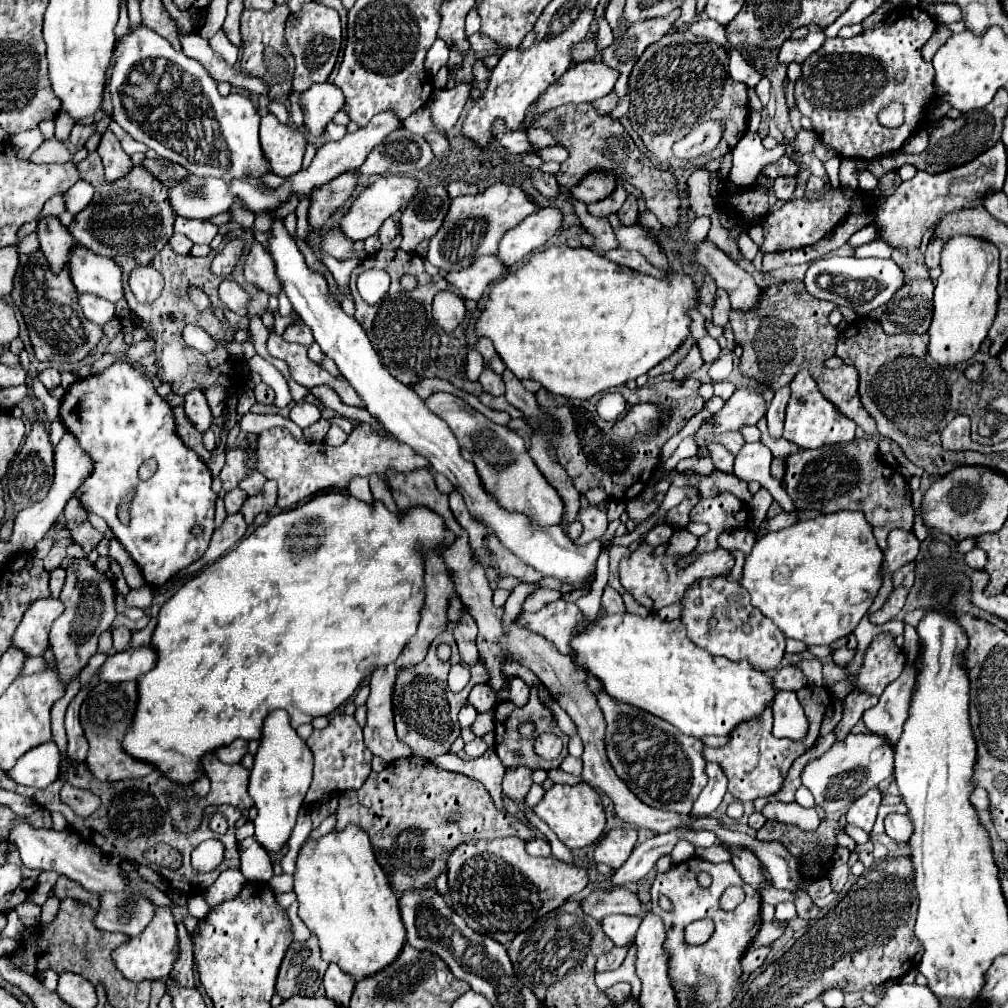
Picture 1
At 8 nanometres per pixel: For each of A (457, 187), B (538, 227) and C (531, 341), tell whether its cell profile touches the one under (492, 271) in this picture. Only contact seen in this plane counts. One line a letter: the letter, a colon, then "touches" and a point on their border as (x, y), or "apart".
A: apart
B: touches (502, 262)
C: touches (498, 279)

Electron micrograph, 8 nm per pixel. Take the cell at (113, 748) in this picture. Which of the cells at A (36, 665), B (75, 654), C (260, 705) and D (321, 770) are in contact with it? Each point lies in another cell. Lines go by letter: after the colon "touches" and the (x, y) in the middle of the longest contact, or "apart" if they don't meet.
A: apart
B: apart
C: touches (127, 731)
D: apart

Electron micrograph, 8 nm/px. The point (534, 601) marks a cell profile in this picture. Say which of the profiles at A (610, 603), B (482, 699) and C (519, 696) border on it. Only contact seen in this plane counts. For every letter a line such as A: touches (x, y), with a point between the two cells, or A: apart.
A: apart
B: apart
C: apart

